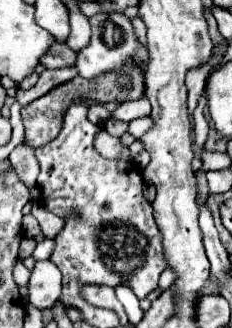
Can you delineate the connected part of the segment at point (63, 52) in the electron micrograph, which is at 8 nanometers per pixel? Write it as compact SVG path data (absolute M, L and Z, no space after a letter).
M55 43L47 51L47 57L43 57L43 65L47 69L61 69L61 67L71 67L77 61L77 53L67 45L67 43Z

